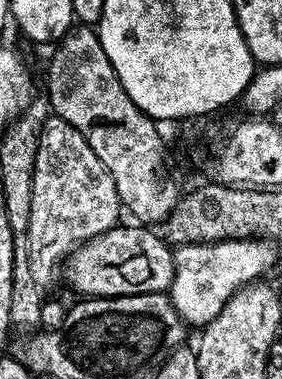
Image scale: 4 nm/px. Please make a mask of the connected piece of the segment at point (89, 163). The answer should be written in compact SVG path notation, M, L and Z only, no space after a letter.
M48 118L33 168L33 200L27 229L27 255L33 280L40 288L47 288L55 278L55 269L60 269L78 246L120 225L119 214L121 203L113 176L97 160L85 136L65 120Z

